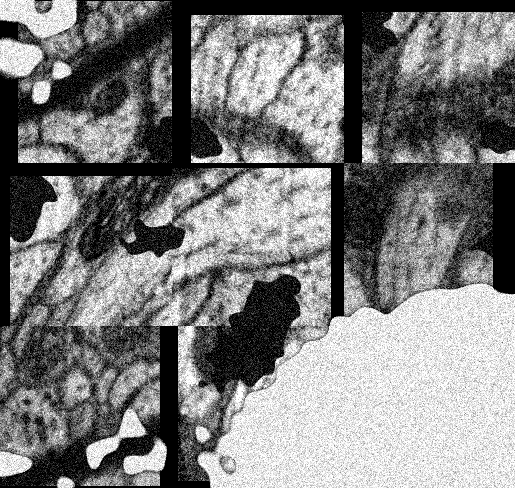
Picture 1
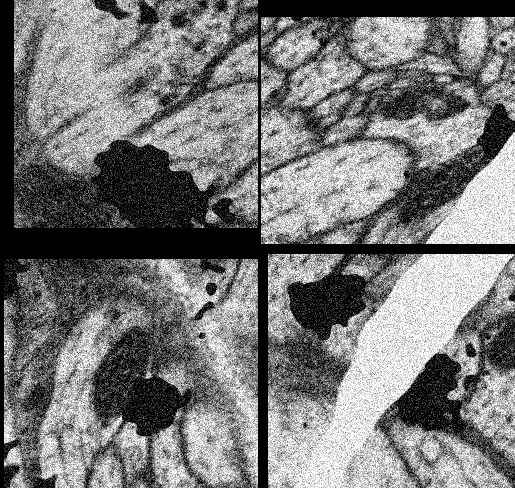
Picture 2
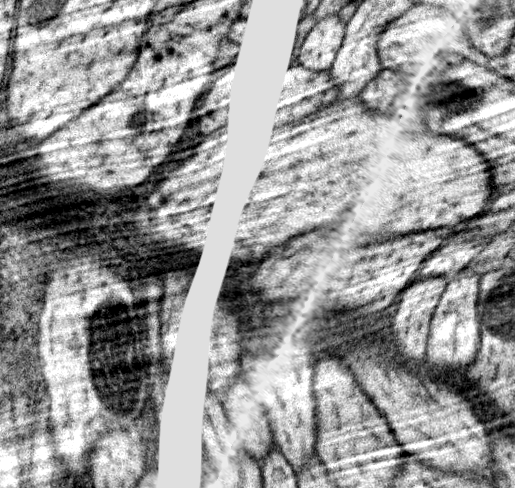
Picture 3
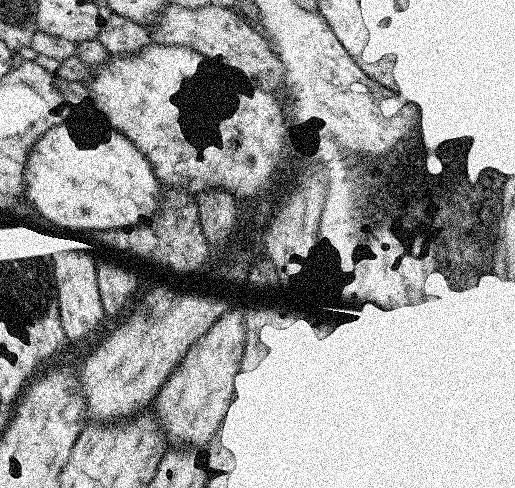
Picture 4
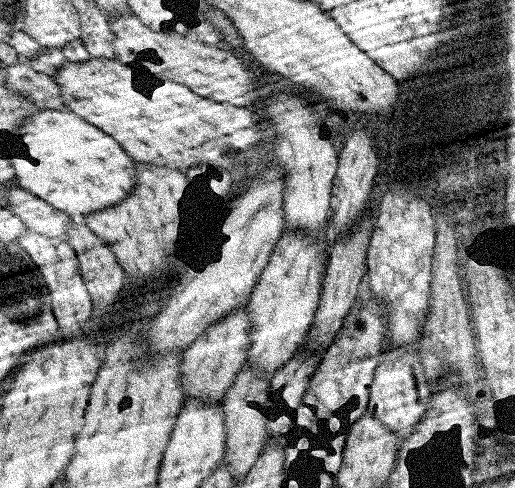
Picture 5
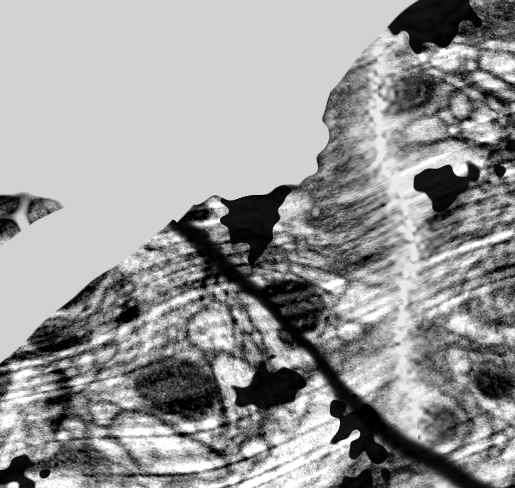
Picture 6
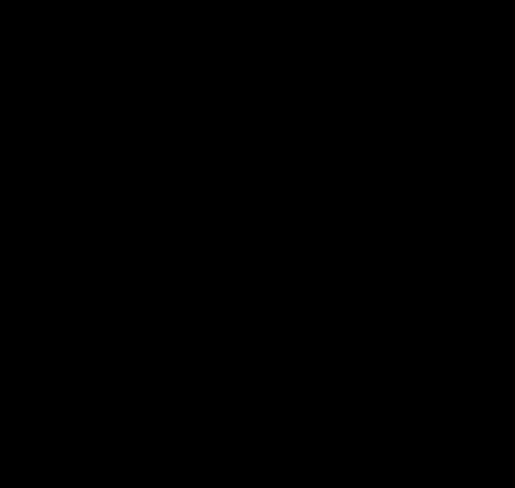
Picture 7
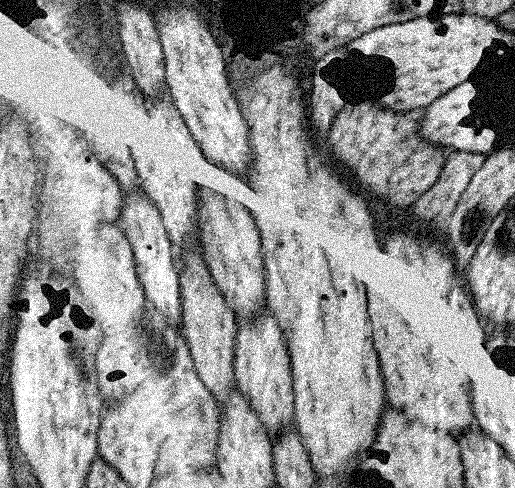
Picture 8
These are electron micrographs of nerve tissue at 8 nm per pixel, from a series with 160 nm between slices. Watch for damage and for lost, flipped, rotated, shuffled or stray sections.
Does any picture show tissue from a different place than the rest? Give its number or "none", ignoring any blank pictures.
6

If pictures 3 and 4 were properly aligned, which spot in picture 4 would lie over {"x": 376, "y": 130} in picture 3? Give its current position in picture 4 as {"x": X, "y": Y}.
{"x": 151, "y": 93}

